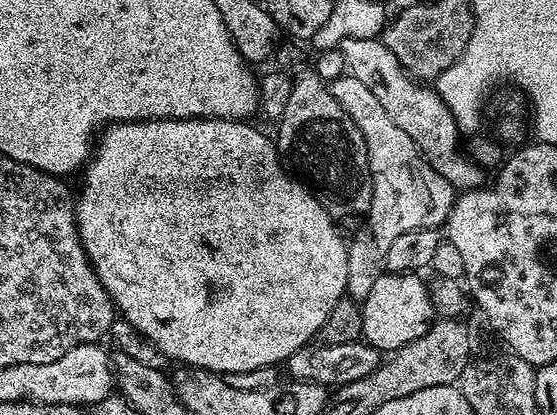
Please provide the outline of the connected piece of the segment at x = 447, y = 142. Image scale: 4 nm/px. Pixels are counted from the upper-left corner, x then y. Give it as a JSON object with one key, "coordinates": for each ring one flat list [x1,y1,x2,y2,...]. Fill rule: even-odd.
{"coordinates":[[351,37,339,45,339,49,344,56,347,72,357,77,364,86,370,87,370,91,374,91,374,99,378,99,378,103,386,107,386,115,390,115,390,119,394,119,394,123,398,123,398,127,402,127,402,131,406,131,406,135,414,139,420,154,431,165,439,166,440,161,453,160,454,168,463,167,465,158,456,157,456,144,459,143,461,134,457,130,451,111,446,107,444,100,436,94,435,88,409,77,383,40,374,37]]}

